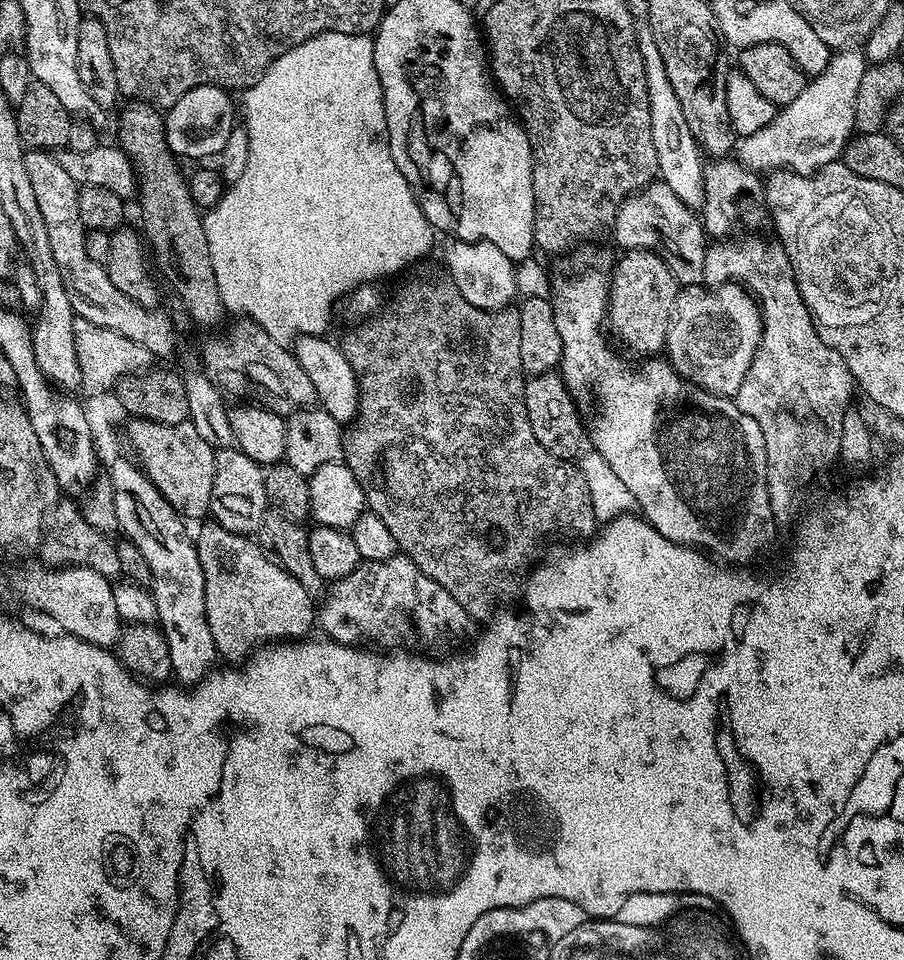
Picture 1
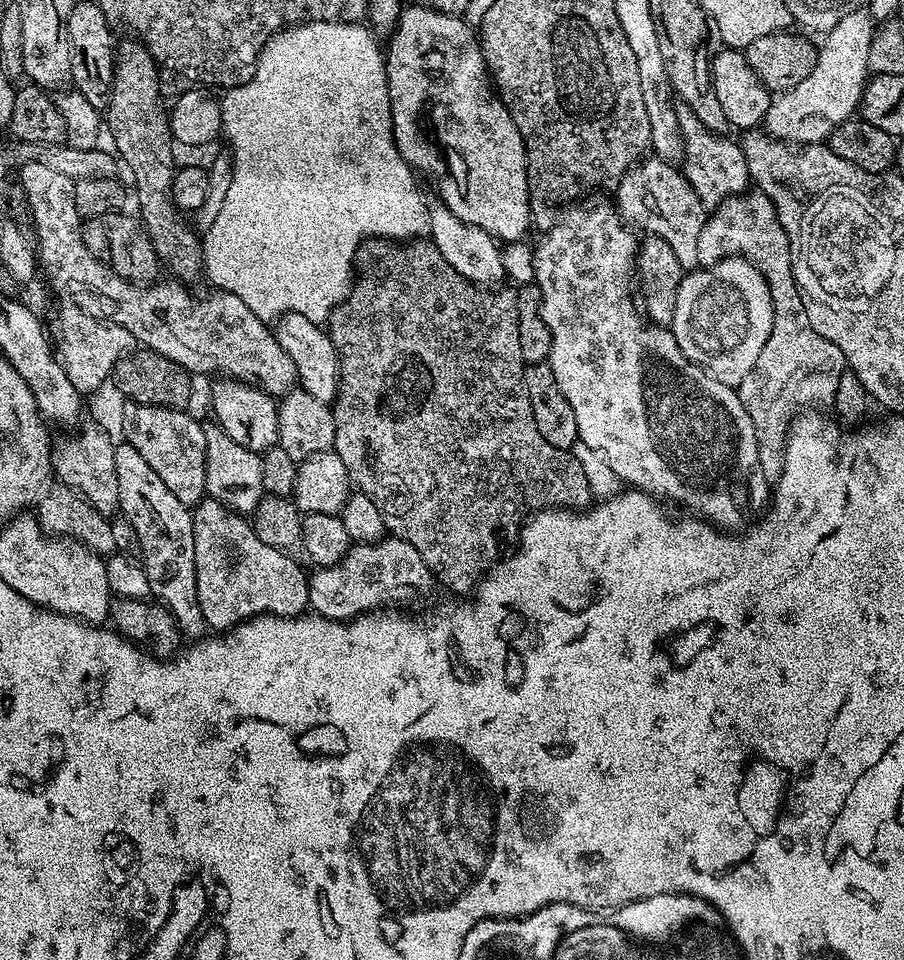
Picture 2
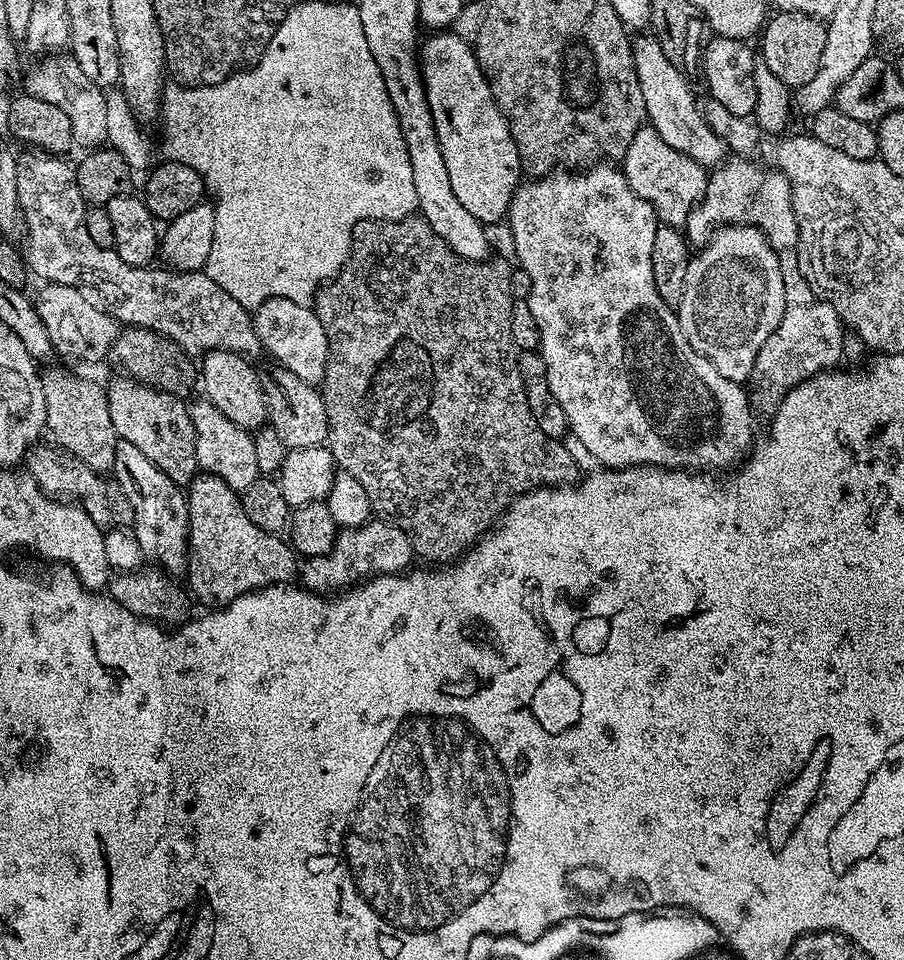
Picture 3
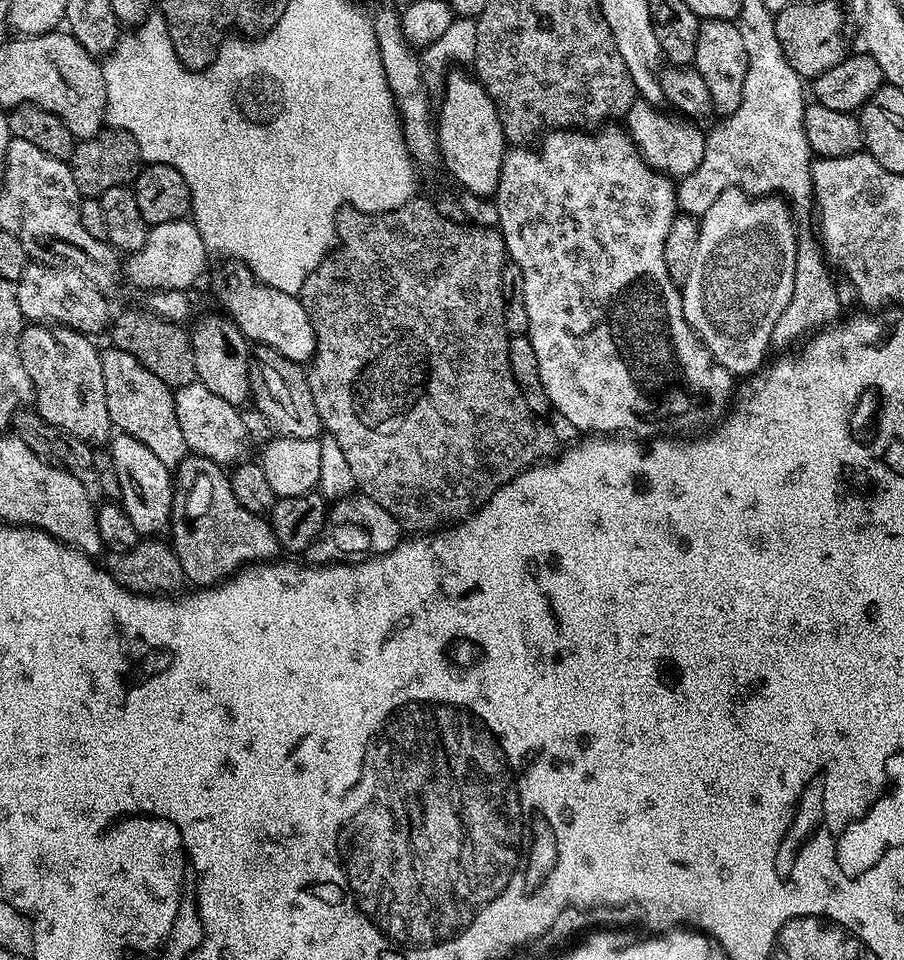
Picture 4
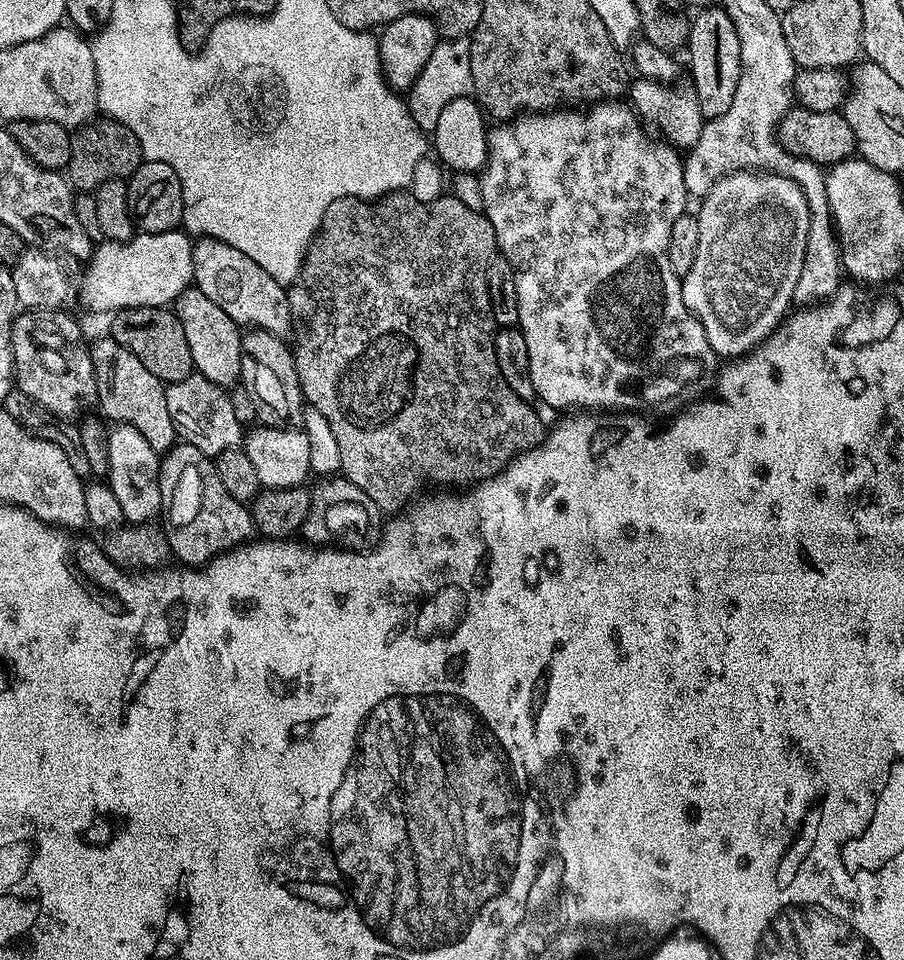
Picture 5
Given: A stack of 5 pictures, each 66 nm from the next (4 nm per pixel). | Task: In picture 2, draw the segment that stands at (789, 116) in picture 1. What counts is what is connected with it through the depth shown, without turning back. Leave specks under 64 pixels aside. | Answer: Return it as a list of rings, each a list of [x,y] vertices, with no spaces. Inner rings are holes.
[[[856,8],[840,17],[819,45],[814,70],[798,86],[773,99],[762,125],[763,131],[775,140],[795,142],[800,146],[824,144],[837,126],[853,119],[870,74],[870,42],[875,31],[874,20],[865,9]]]

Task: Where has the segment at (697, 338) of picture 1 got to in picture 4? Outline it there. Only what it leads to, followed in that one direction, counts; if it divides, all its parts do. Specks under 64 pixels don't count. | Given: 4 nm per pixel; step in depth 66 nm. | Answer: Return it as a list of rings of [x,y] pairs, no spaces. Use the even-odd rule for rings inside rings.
[[[728,188],[727,191],[722,192],[718,199],[708,207],[707,211],[705,211],[699,219],[700,233],[698,234],[698,250],[694,254],[694,266],[690,266],[690,278],[686,278],[686,282],[682,285],[680,301],[684,307],[686,322],[692,327],[692,331],[695,332],[696,337],[703,342],[704,347],[707,348],[712,356],[713,361],[717,364],[721,364],[726,371],[732,373],[733,377],[736,378],[748,378],[761,371],[762,365],[765,363],[764,351],[770,348],[774,326],[778,322],[778,318],[782,318],[782,310],[786,310],[786,306],[794,294],[798,224],[795,224],[797,221],[790,211],[789,205],[785,203],[785,201],[784,205],[780,200],[783,199],[753,198],[749,196],[747,192],[743,192],[738,188]]]

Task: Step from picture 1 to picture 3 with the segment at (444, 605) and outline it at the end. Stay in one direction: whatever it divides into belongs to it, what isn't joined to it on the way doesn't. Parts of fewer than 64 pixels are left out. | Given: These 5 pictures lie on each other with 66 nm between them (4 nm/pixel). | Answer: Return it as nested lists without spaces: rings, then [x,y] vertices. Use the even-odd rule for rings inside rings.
[[[373,518],[361,528],[341,531],[336,537],[336,545],[326,555],[307,557],[299,565],[298,576],[304,579],[301,580],[303,587],[309,592],[336,594],[373,576],[403,573],[413,563],[411,560],[414,560],[414,553],[406,533],[383,518]]]

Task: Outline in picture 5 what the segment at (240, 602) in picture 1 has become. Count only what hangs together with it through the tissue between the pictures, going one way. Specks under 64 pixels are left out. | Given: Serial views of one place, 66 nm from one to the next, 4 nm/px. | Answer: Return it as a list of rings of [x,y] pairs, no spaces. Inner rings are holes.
[[[177,442],[167,452],[163,453],[158,483],[162,521],[164,520],[162,528],[167,535],[171,555],[175,559],[177,556],[181,565],[207,565],[221,552],[230,552],[253,539],[254,525],[251,511],[241,501],[230,498],[230,494],[226,494],[226,486],[222,486],[222,478],[218,478],[215,463],[206,454],[202,454],[202,450],[198,450],[198,446]]]

